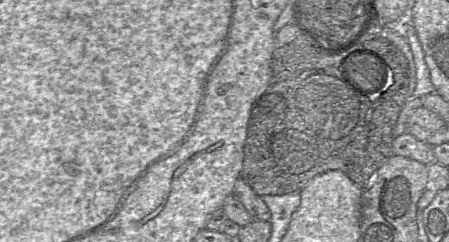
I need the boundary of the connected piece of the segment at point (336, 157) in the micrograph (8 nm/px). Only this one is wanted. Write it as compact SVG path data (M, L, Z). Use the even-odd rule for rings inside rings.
M298 35L282 46L276 46L271 58L270 80L266 91L255 104L247 128L243 152L243 167L241 178L250 186L258 197L280 196L292 193L299 193L314 177L327 171L342 171L357 186L367 188L380 166L391 156L393 129L405 103L409 100L409 67L403 53L388 39L375 37L365 39L349 50L340 54L330 54L321 50L308 36Z

